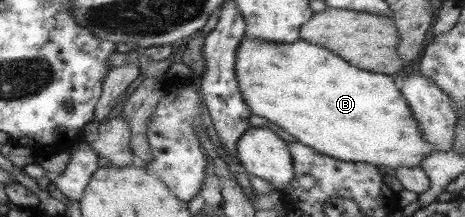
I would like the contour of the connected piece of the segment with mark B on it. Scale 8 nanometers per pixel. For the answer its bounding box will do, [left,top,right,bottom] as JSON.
[233,36,432,177]

